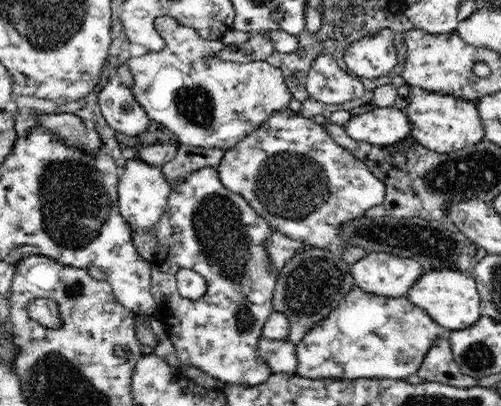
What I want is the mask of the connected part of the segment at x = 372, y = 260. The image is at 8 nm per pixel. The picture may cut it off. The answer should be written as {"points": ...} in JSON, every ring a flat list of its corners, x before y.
{"points":[[371,252,351,266,354,285,388,297,408,294,423,272,423,266,416,259,387,252]]}

